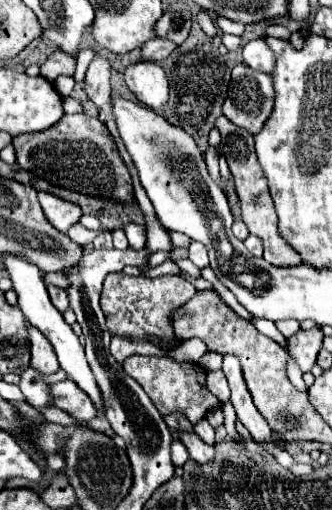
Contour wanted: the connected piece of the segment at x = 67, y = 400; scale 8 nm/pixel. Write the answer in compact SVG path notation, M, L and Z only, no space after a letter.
M63 380L51 386L51 394L55 396L55 406L69 412L77 420L91 420L99 416L99 410L89 402L87 394L73 382L73 380Z

